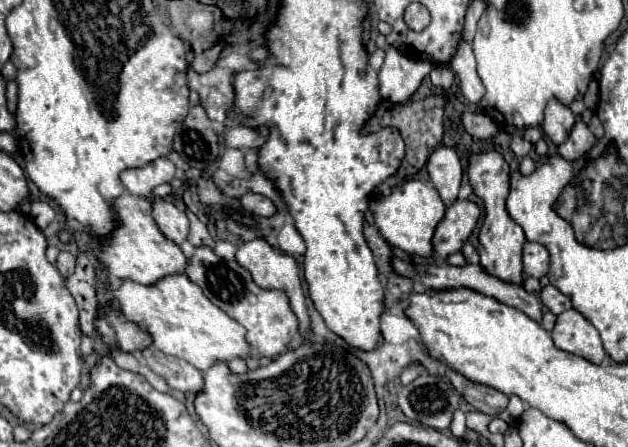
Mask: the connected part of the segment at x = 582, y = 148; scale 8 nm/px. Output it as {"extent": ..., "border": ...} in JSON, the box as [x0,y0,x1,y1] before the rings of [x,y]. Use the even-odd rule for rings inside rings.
{"extent":[558,120,596,160],"border":[[[578,120],[570,130],[568,140],[558,146],[558,154],[566,160],[576,160],[580,154],[584,154],[588,148],[592,148],[594,142],[596,142],[596,138],[588,130],[588,126],[582,120]]]}

